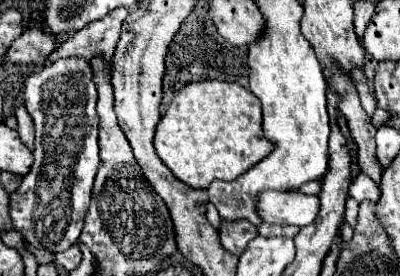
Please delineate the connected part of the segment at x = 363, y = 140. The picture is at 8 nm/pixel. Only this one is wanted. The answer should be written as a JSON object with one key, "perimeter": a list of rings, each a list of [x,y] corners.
{"perimeter":[[[337,70],[337,74],[333,74],[333,78],[329,78],[329,82],[333,82],[333,86],[337,86],[337,90],[341,90],[341,94],[345,94],[345,98],[341,98],[339,110],[345,114],[345,118],[349,122],[351,136],[357,142],[359,166],[367,176],[371,176],[379,184],[383,172],[381,172],[381,166],[377,164],[377,158],[375,158],[375,132],[377,132],[377,128],[373,126],[371,116],[361,108],[357,90],[349,90],[349,78],[341,78],[341,70]]]}

